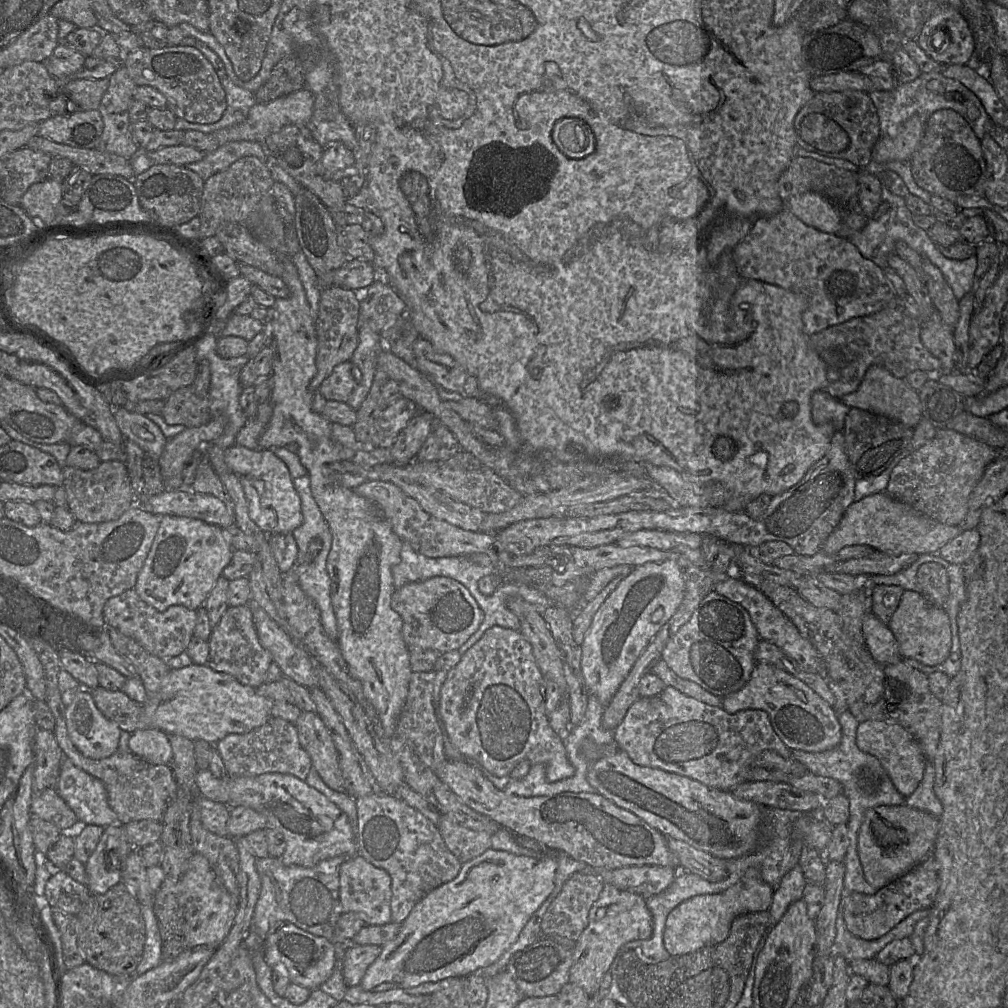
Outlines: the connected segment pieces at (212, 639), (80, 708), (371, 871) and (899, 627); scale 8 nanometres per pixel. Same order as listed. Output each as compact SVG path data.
M248 604L229 606L219 623L212 628L208 640L209 656L206 665L211 669L230 674L241 684L258 688L265 683L265 675L271 664L271 654L260 644Z
M81 687L75 693L65 717L68 736L85 757L100 760L118 750L121 729L98 709L90 689Z
M359 854L351 856L340 866L340 902L342 913L357 912L367 925L385 925L392 922L392 880L383 868L374 866Z
M904 590L899 605L887 626L903 658L914 659L926 666L936 666L943 663L950 654L949 617L942 608L931 604L920 593Z

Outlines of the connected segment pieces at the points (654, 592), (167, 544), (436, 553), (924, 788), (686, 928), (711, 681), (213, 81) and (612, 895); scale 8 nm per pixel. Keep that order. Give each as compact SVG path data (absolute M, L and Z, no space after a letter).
M675 560L652 562L652 563L646 563L638 567L634 567L633 570L630 572L630 574L617 585L614 591L611 592L605 599L605 601L601 604L600 608L595 613L591 625L580 645L580 666L584 678L584 684L586 690L588 691L588 694L595 696L604 707L606 707L608 703L612 700L618 688L629 674L635 661L643 652L643 650L647 647L650 641L656 636L656 634L660 631L663 625L666 624L671 619L671 617L676 613L677 609L679 608L684 598L684 592L685 592L685 581L683 576L683 569L678 562L676 562Z
M165 515L160 517L157 534L137 575L134 589L146 603L159 610L164 610L173 604L197 610L203 606L216 580L222 574L222 570L231 560L233 548L224 535L223 528L217 525L183 516Z
M366 481L353 489L358 495L372 501L393 532L412 548L427 557L468 557L488 550L494 543L495 533L472 532L439 520L422 509L414 498L393 483Z
M926 760L921 781L915 791L905 798L904 804L939 818L943 812L943 807L933 790L934 777L933 763Z
M749 867L743 876L725 891L693 896L677 905L667 916L663 942L671 956L695 952L724 941L733 920L744 913L768 910L774 889L766 883L755 867Z
M711 591L700 602L689 621L668 641L662 660L679 677L694 682L713 695L724 697L742 689L757 663L754 652L760 640L749 613L739 604Z
M168 46L164 48L139 48L124 53L125 66L138 86L152 86L167 100L167 108L177 119L191 123L213 124L219 121L226 109L226 92L212 64L196 48L188 46Z
M605 884L599 898L588 914L588 924L576 940L569 982L581 987L589 996L598 997L602 992L600 982L624 944L647 939L653 931L653 918L647 908L646 898L629 891Z

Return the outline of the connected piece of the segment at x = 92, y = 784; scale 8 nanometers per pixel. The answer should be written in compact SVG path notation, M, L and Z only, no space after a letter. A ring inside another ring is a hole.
M62 756L56 789L74 811L80 824L107 827L119 822L108 804L103 783L76 767L66 756Z

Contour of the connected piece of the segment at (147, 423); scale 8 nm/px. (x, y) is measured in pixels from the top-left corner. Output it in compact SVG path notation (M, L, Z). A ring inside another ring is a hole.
M123 406L113 410L125 440L135 442L146 456L159 460L168 441L161 429L145 415L131 412Z

